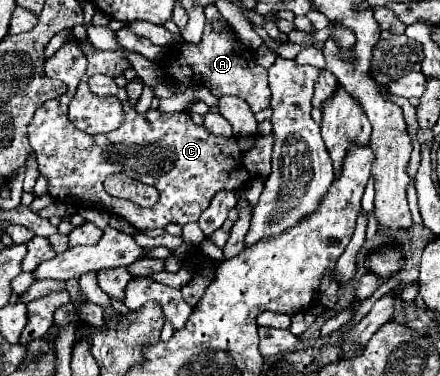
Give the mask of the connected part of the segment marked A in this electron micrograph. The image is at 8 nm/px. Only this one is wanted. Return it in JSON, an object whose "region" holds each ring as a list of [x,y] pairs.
{"region":[[[206,23],[202,41],[198,45],[182,43],[180,49],[172,47],[166,53],[166,59],[160,61],[160,67],[164,71],[166,83],[174,87],[174,95],[180,95],[192,87],[206,87],[214,97],[234,95],[244,99],[254,113],[270,107],[268,71],[254,61],[254,53],[244,47],[232,27],[226,27],[222,33],[218,33],[210,23]]]}

